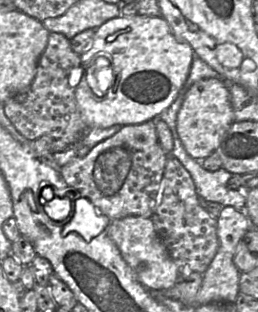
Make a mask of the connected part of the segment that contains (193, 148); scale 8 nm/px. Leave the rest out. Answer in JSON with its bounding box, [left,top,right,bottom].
[176,78,234,161]

